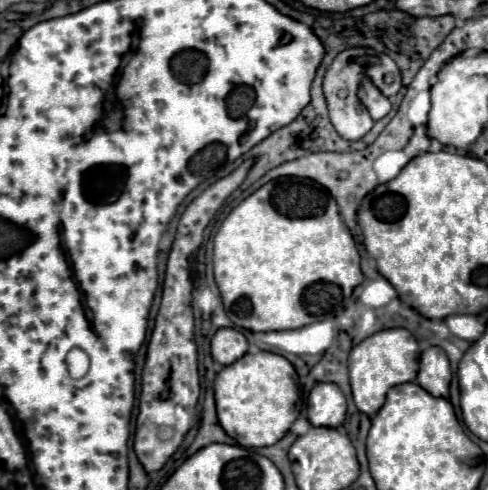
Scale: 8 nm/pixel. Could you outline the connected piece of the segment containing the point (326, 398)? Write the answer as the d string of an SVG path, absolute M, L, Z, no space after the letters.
M320 382L308 396L308 420L312 426L338 428L346 418L346 398L336 384Z

